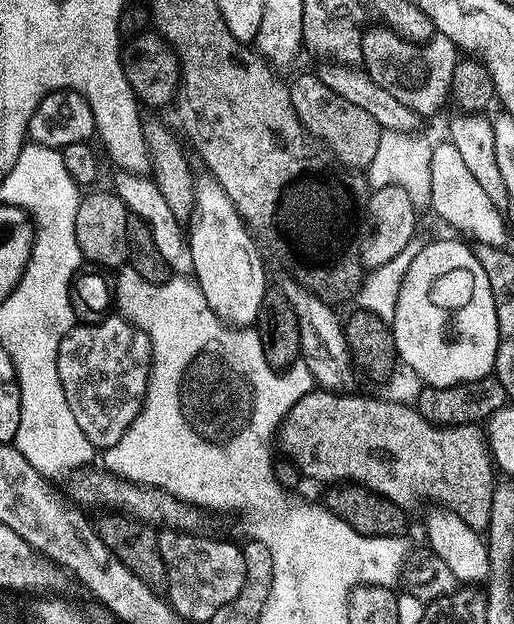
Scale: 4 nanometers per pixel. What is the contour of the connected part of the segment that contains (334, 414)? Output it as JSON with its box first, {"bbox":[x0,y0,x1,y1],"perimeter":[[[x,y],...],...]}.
{"bbox":[278,391,494,529],"perimeter":[[[313,391],[298,399],[278,430],[279,444],[284,444],[283,452],[295,462],[305,478],[332,483],[355,481],[401,507],[409,507],[415,501],[436,500],[444,505],[440,507],[460,516],[470,528],[488,529],[494,462],[476,425],[438,426],[427,421],[411,404],[383,401],[380,397],[355,397],[352,393],[344,393],[341,397],[338,394],[336,391]]]}

